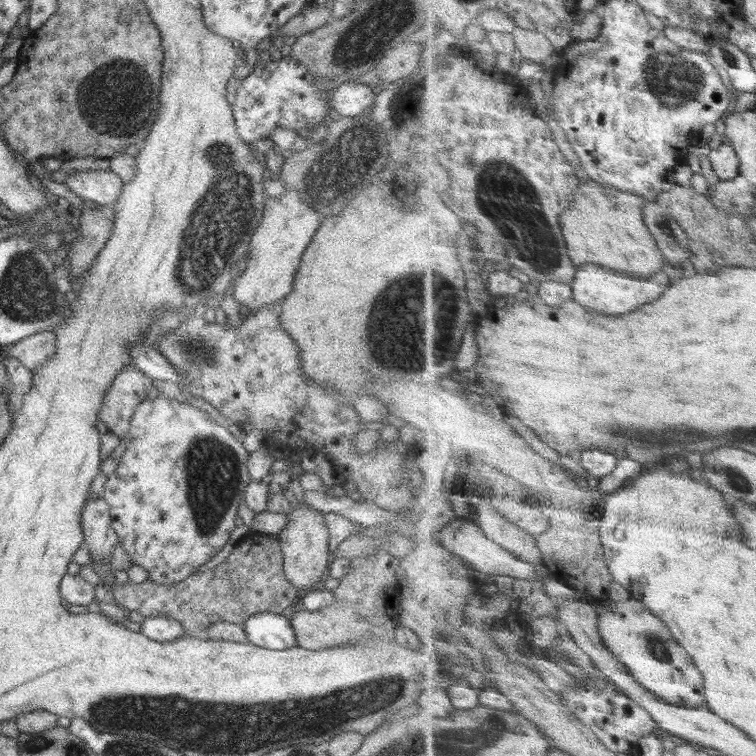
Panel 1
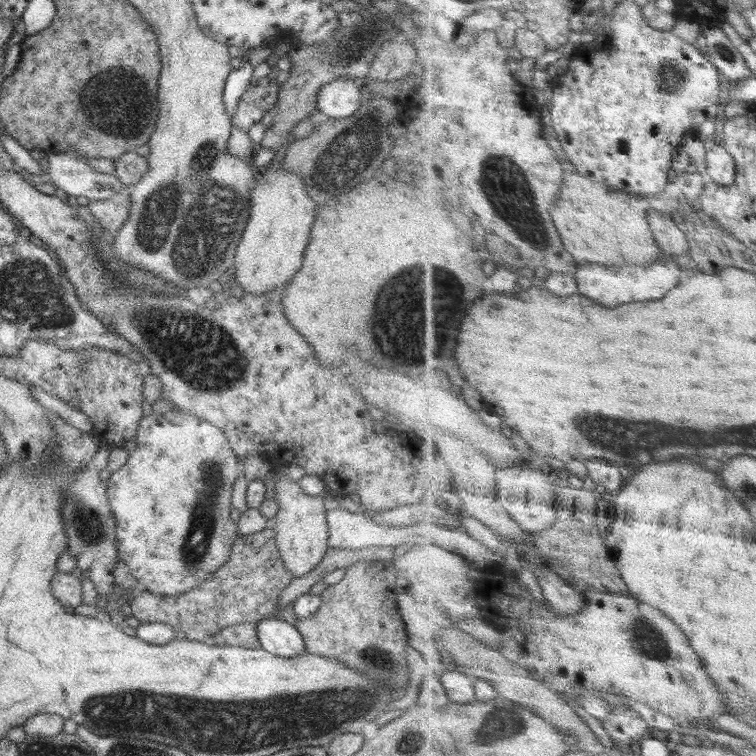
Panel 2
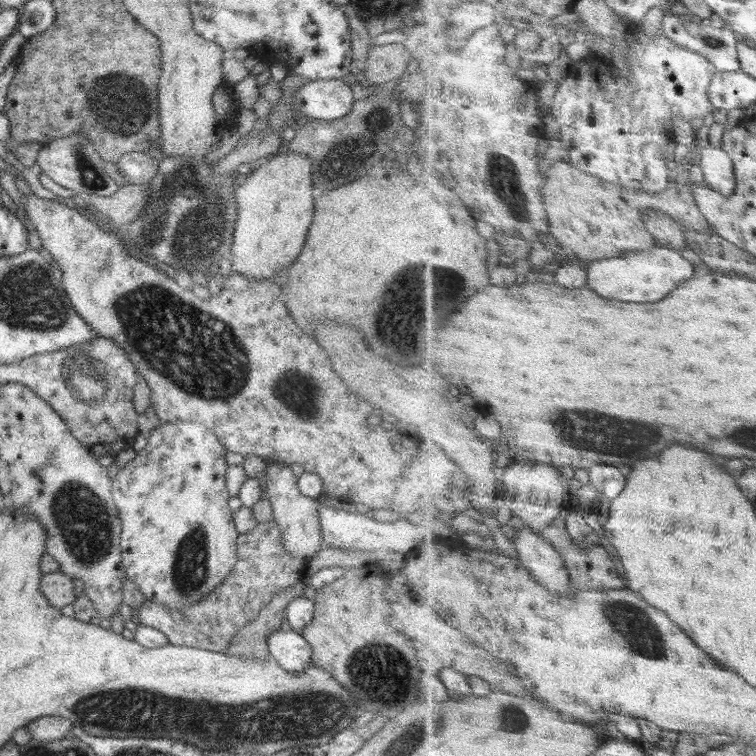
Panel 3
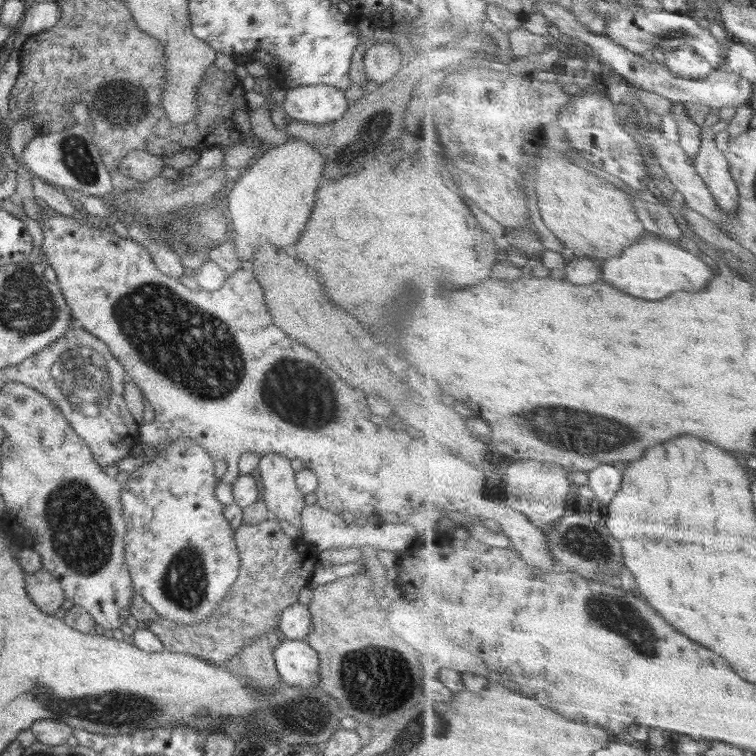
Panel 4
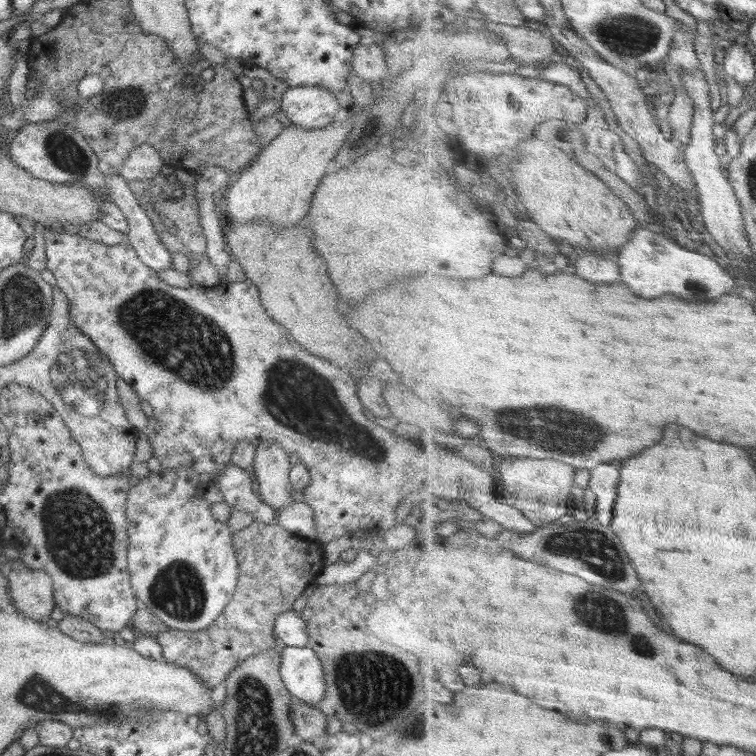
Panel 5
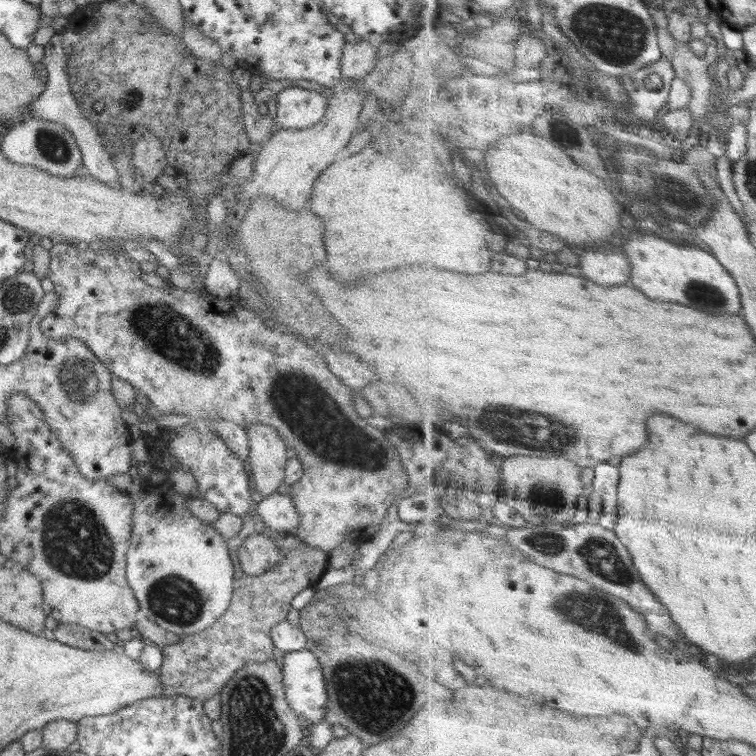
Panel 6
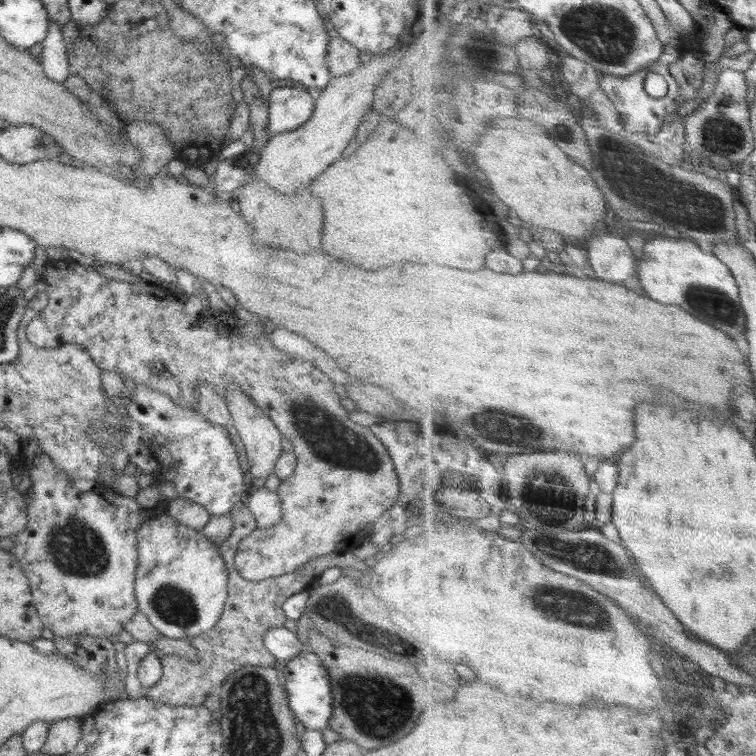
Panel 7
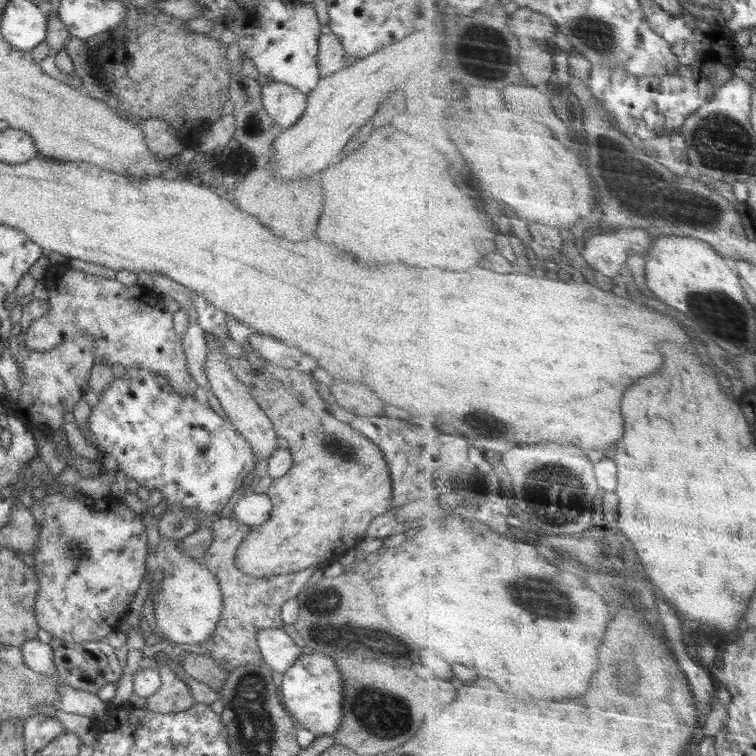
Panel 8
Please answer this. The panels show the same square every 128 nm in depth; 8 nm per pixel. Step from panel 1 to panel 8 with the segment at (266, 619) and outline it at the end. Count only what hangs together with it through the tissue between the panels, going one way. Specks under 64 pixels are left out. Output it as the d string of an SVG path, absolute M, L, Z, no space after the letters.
M302 652L283 674L280 696L285 709L297 723L316 736L333 736L342 722L343 680L334 660L326 654Z

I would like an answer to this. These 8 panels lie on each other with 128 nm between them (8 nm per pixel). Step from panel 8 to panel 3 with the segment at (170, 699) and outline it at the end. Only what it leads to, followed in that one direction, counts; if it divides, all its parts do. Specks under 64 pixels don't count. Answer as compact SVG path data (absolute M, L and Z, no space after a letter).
M258 523L252 531L239 534L237 539L237 560L231 573L214 589L210 596L182 608L164 606L152 600L135 611L135 620L144 626L163 632L169 644L193 646L214 652L224 652L243 626L252 622L278 593L290 589L305 577L305 562L290 556L280 538L277 524Z

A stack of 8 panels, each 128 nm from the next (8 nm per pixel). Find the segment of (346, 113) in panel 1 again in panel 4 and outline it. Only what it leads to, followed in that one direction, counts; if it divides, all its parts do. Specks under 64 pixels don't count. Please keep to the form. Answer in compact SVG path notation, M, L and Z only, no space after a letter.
M326 84L302 86L286 92L282 109L288 119L302 122L309 129L342 119L349 108L346 92Z

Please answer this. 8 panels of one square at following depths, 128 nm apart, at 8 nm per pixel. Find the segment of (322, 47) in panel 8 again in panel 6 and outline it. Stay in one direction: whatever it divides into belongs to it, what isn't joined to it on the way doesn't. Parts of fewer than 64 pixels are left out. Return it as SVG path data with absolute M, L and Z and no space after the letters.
M346 41L340 58L342 77L362 81L367 74L375 72L377 53L378 48L368 42Z

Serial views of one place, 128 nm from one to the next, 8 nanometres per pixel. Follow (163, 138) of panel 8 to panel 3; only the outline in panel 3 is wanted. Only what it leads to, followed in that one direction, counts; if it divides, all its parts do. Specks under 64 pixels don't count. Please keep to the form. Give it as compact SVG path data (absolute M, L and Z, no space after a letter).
M132 151L123 154L116 163L126 183L134 185L146 184L154 179L159 160L148 153Z

